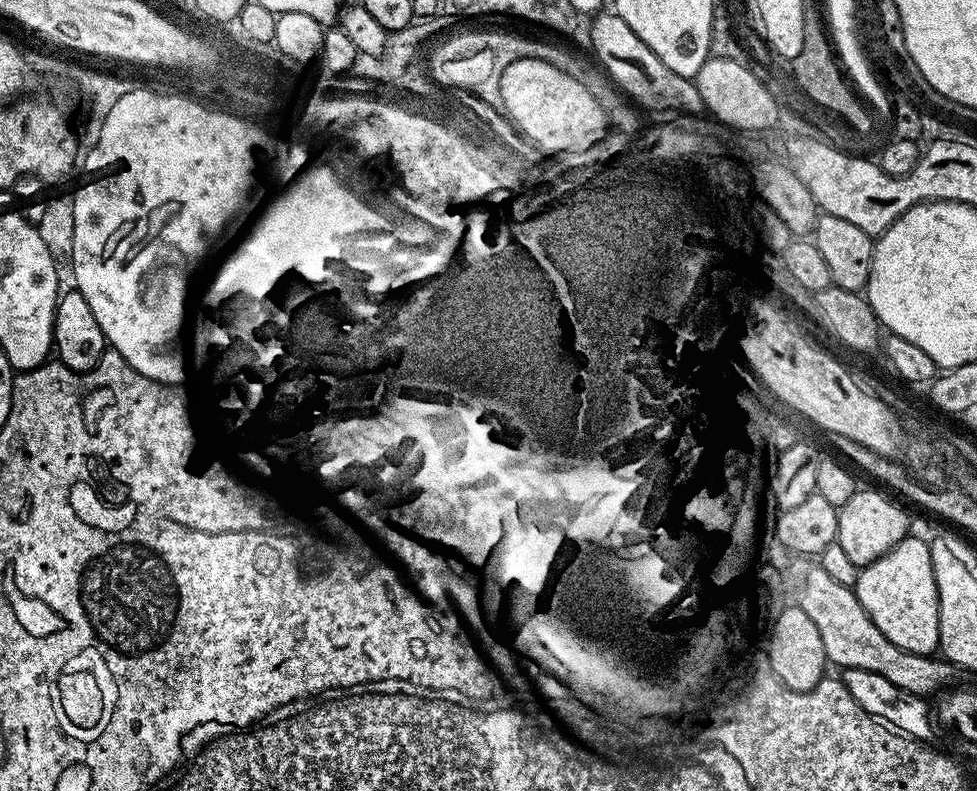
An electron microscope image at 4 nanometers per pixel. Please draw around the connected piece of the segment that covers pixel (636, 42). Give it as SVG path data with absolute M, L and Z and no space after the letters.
M604 10L597 13L591 20L590 42L593 50L598 54L597 61L605 70L605 73L613 80L613 83L637 105L642 104L646 108L654 110L684 110L686 112L702 112L703 100L696 84L687 76L675 74L668 66L640 38L626 25L615 12Z

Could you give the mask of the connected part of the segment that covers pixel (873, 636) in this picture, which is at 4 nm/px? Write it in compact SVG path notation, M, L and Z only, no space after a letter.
M827 570L809 574L802 606L806 614L814 618L814 624L822 634L827 663L837 664L837 669L874 670L874 674L882 674L882 678L894 682L894 686L925 698L931 697L931 692L939 693L939 688L952 676L953 669L943 659L919 656L894 646L894 642L890 642L886 634L874 626L855 591L849 585L837 582Z

